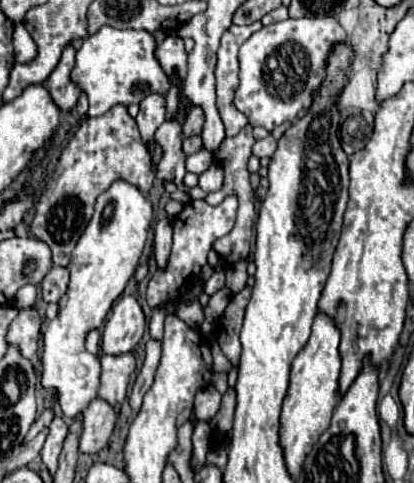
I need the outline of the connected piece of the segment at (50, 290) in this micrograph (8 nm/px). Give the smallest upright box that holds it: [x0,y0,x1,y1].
[42,266,68,302]

